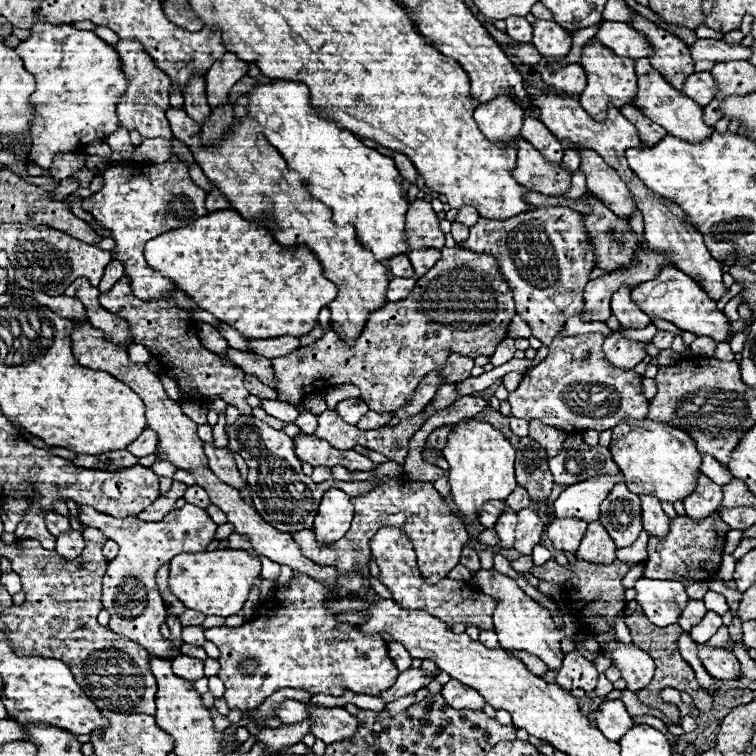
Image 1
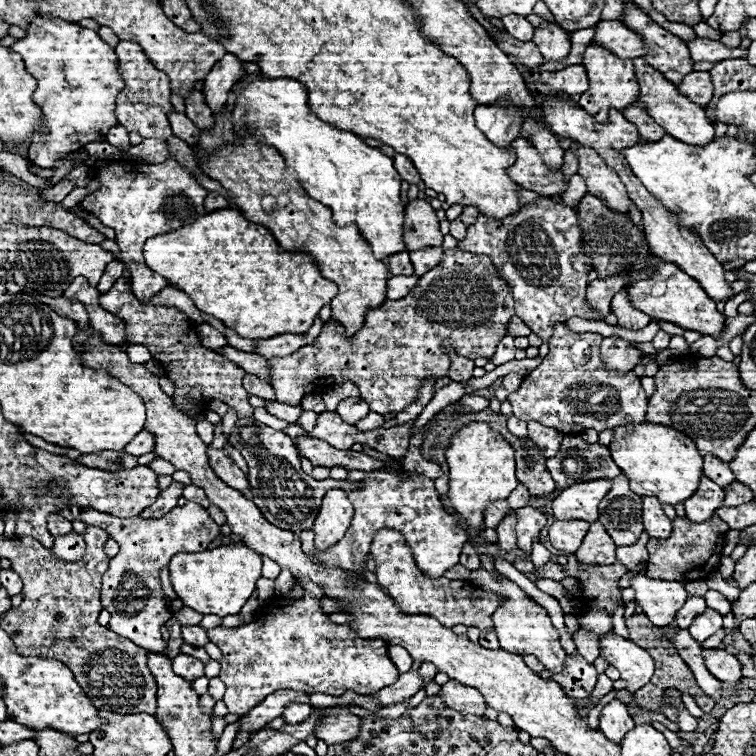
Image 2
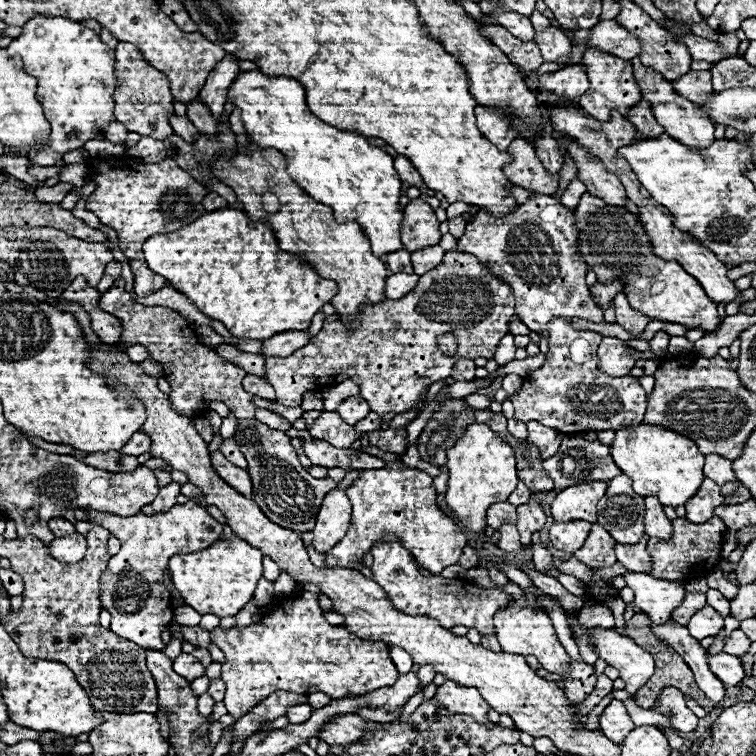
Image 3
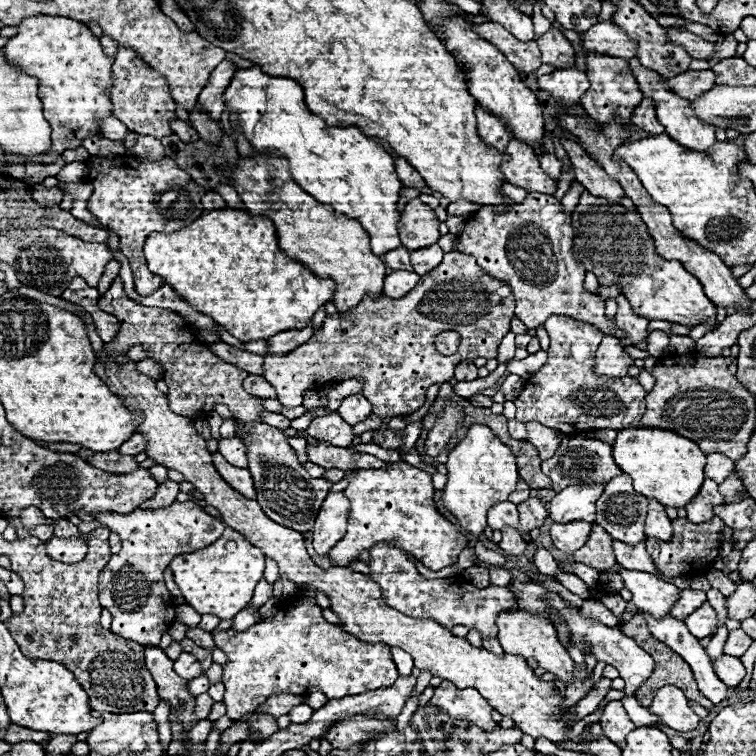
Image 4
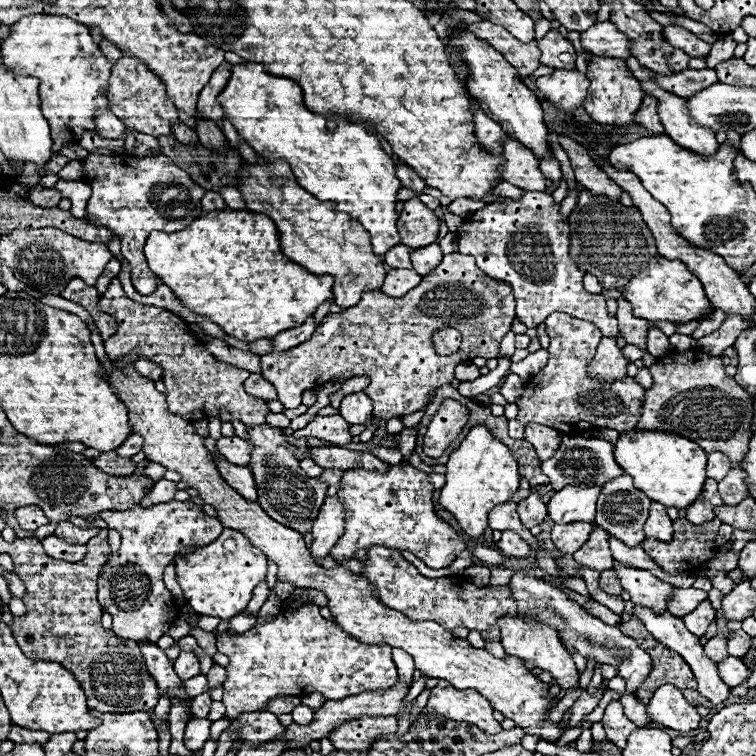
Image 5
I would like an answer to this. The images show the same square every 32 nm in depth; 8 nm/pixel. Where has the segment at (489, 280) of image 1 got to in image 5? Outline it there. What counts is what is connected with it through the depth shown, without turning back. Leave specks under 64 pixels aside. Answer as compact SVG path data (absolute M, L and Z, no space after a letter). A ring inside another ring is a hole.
M460 252L446 254L438 268L434 268L420 286L416 286L412 292L408 292L402 298L386 296L382 290L364 292L362 300L336 314L328 314L314 330L312 338L304 344L298 344L286 352L270 352L260 356L262 376L266 380L272 380L278 392L278 400L284 404L284 408L298 408L300 396L304 390L320 388L328 380L336 378L352 378L352 376L370 376L370 384L364 392L374 402L374 416L382 420L402 418L408 414L414 414L422 410L428 404L428 396L432 390L440 388L442 384L450 384L454 378L454 368L460 362L474 360L474 358L498 358L500 356L500 342L506 332L512 328L514 314L514 298L502 298L498 294L498 288L502 288L502 282L492 280L480 272L472 256L464 256ZM436 328L456 328L462 332L462 346L458 352L450 356L440 356L432 350L432 332Z

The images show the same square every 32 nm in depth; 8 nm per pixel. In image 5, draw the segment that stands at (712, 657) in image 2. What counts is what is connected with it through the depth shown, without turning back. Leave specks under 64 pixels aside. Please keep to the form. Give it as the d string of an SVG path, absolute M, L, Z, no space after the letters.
M728 656L724 662L718 662L718 672L720 672L720 678L730 688L746 682L746 678L748 678L746 664L740 658L734 658L734 656Z

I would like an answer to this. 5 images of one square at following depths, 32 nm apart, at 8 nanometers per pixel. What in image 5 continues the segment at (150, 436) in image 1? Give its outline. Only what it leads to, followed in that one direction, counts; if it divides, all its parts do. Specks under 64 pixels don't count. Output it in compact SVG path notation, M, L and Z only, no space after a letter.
M130 434L130 436L116 448L116 452L118 452L120 456L126 456L126 458L138 454L140 450L142 450L142 440L140 440L140 436L136 436L136 434Z

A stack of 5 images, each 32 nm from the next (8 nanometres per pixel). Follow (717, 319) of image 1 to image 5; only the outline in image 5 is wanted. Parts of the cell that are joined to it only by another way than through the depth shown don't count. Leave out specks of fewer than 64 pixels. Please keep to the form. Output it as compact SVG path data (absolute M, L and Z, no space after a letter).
M586 188L578 196L586 198L578 198L580 214L568 216L572 230L570 256L584 272L596 276L602 288L618 288L638 318L686 324L708 316L710 304L700 280L680 260L666 260L658 254L654 238L636 208L628 208L608 196L590 194Z

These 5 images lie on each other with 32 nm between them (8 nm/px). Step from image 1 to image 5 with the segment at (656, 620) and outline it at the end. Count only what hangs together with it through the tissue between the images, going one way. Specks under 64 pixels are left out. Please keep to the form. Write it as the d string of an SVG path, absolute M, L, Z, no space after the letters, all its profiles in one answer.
M614 560L614 572L618 574L622 588L630 594L630 600L634 604L644 604L654 612L666 610L668 592L672 592L674 586L658 580L650 570L630 568L618 560Z

